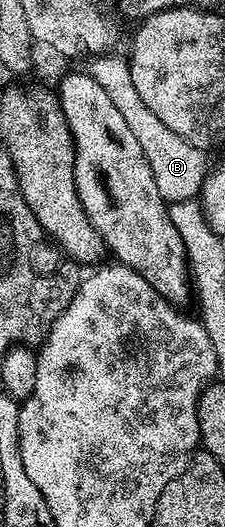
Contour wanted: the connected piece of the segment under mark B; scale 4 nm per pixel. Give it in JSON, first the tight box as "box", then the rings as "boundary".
{"box":[89,53,209,205],"boundary":[[[116,53],[96,55],[90,60],[89,74],[105,93],[109,93],[113,105],[117,105],[121,117],[129,125],[129,130],[137,136],[137,142],[145,152],[145,161],[149,161],[149,169],[153,169],[153,181],[157,181],[157,193],[168,205],[180,203],[189,199],[195,199],[203,190],[203,182],[209,170],[208,152],[200,147],[189,145],[169,125],[165,125],[155,114],[149,110],[149,105],[137,97],[137,88],[133,86],[131,65],[126,58],[123,59]]]}

